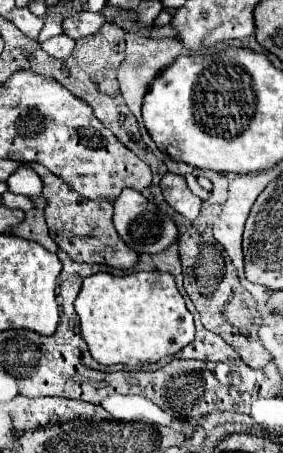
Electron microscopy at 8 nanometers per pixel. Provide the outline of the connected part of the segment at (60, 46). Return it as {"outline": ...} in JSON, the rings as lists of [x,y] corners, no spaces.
{"outline":[[[57,35],[57,37],[51,37],[51,39],[41,43],[41,49],[45,53],[49,53],[51,57],[57,57],[57,59],[69,57],[73,47],[75,47],[75,41],[71,37],[67,37],[67,35]]]}

